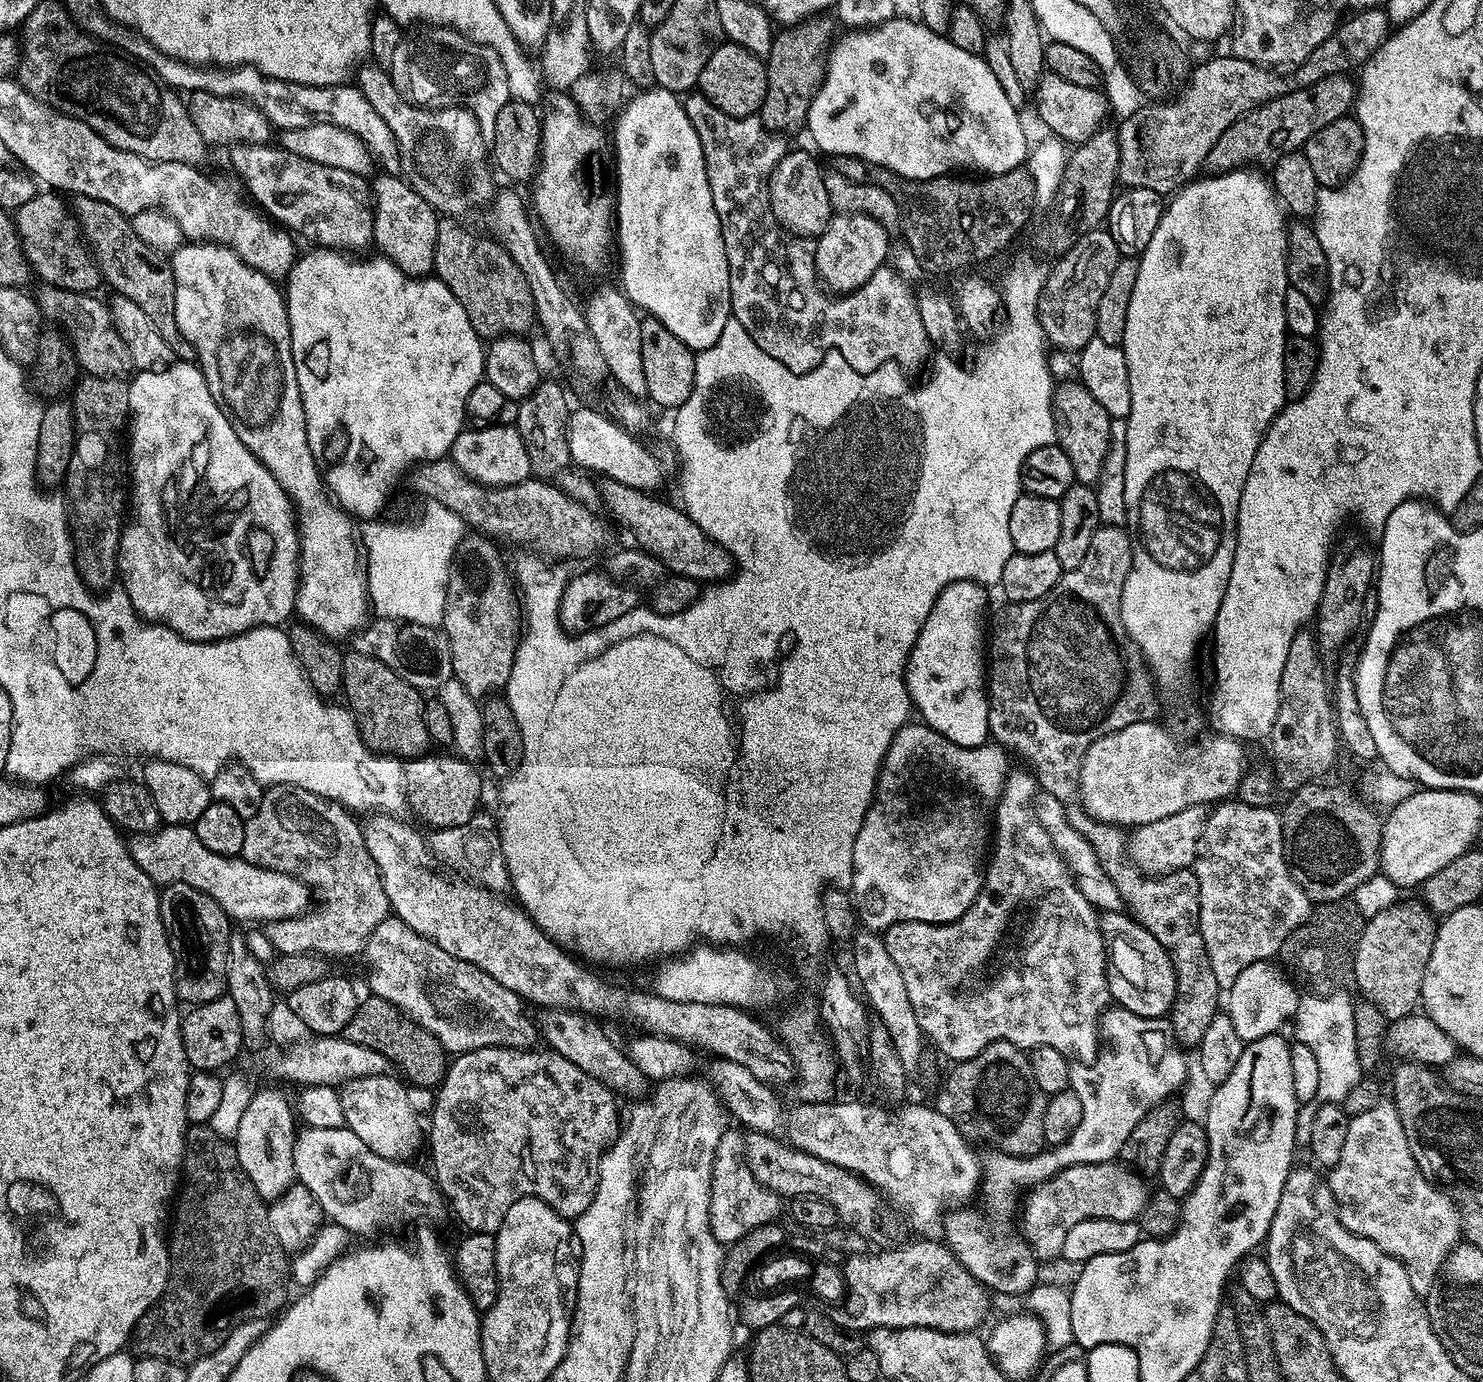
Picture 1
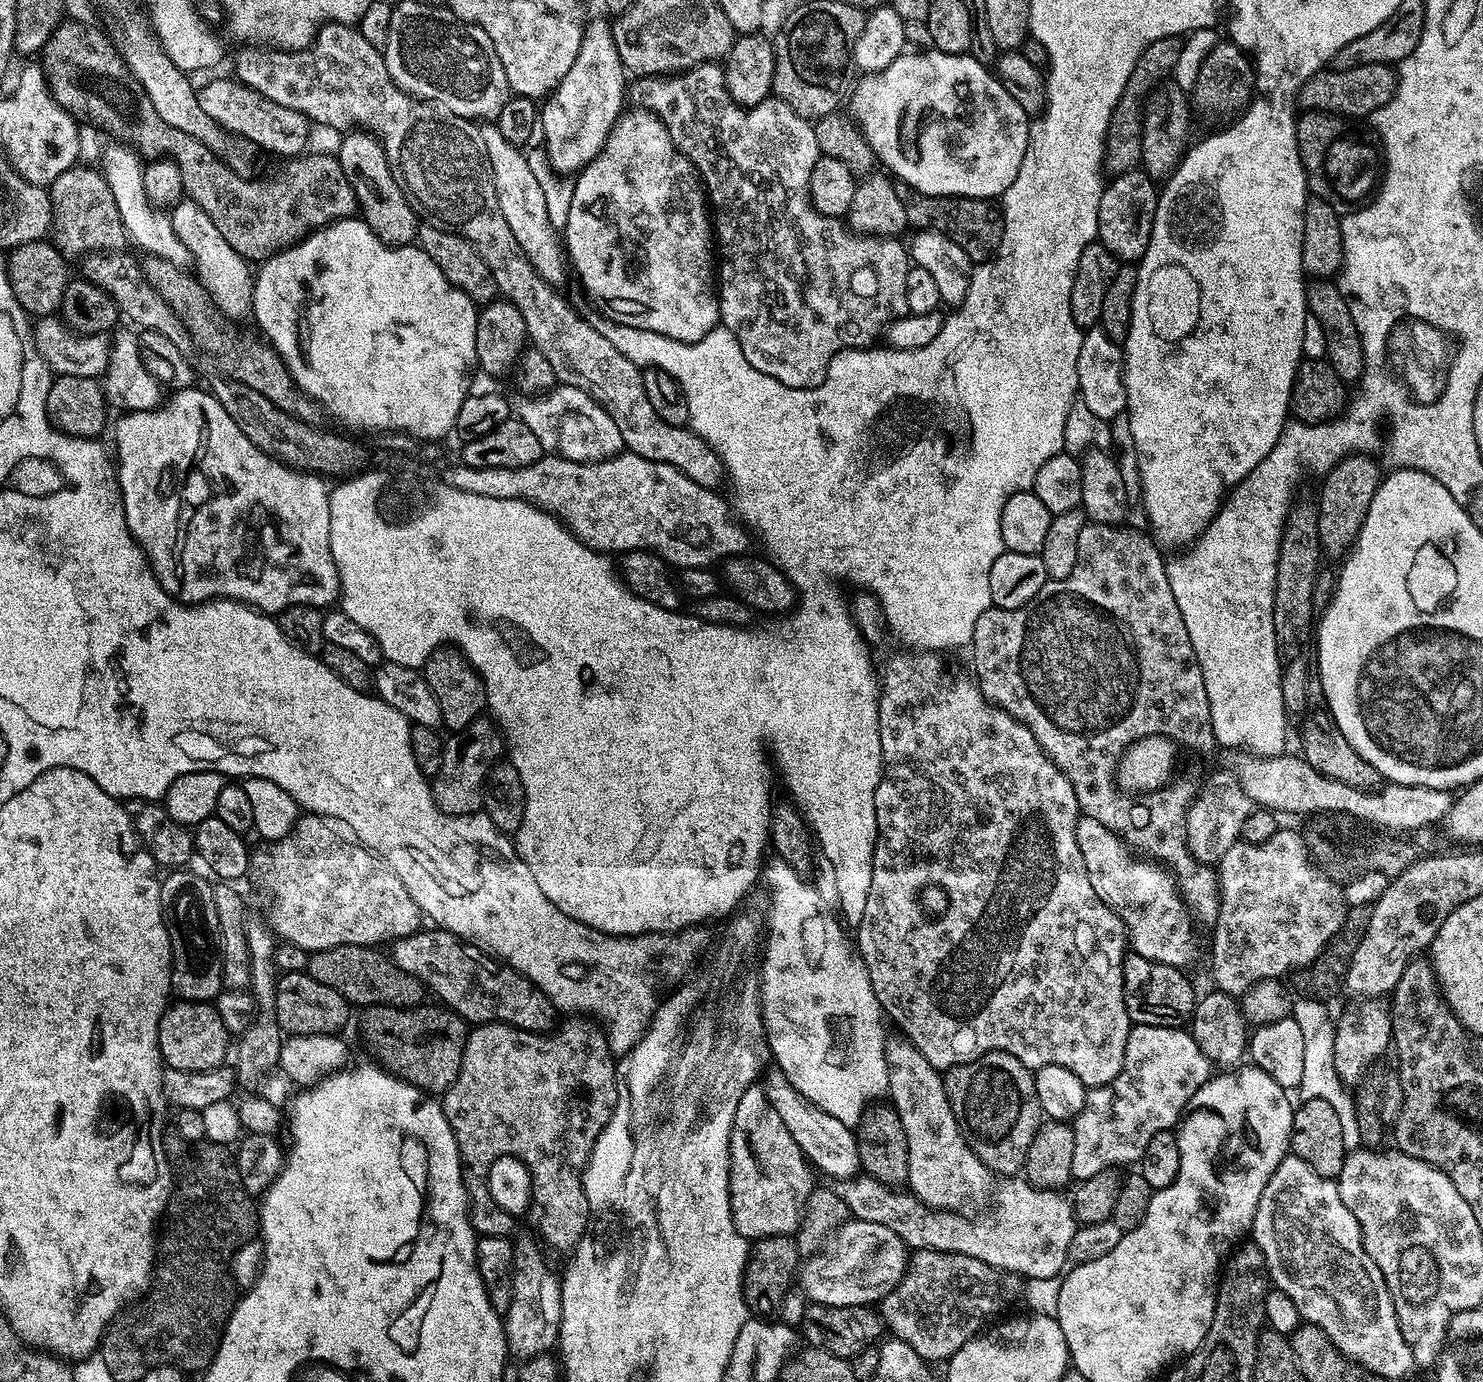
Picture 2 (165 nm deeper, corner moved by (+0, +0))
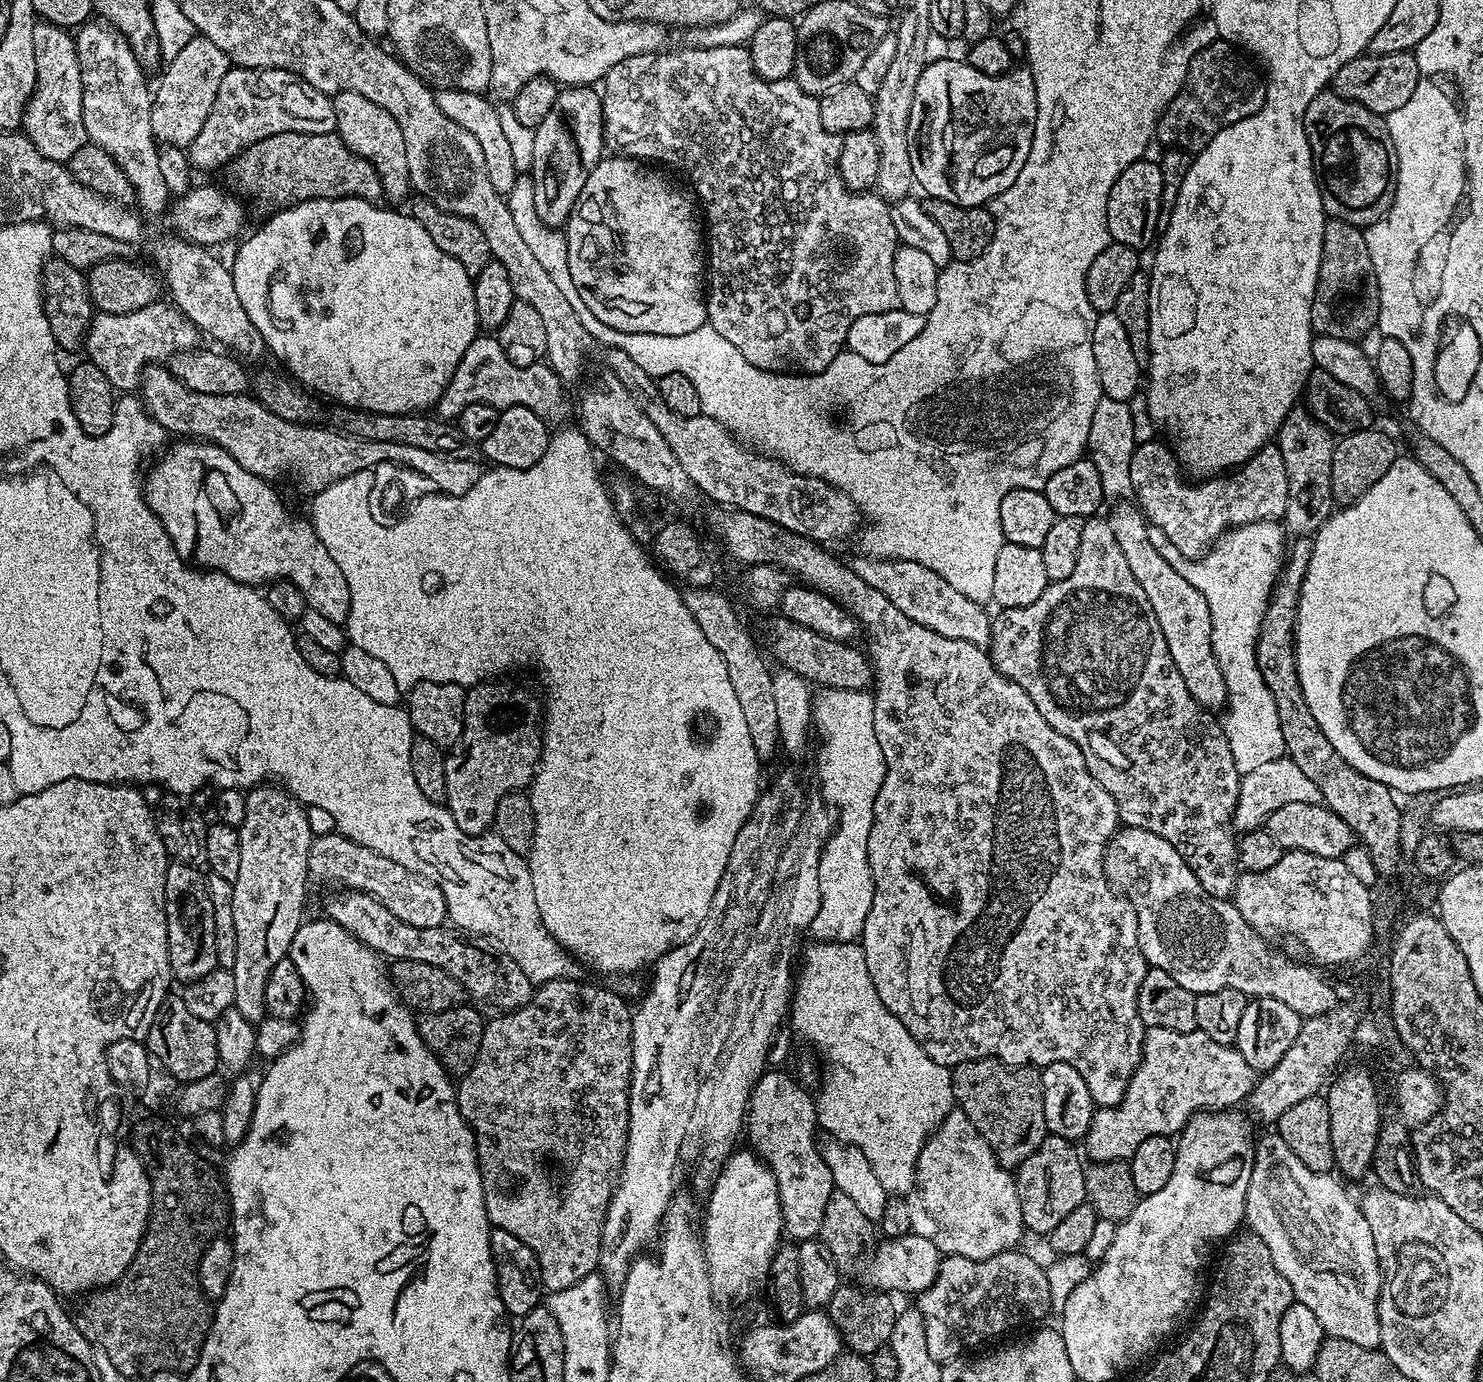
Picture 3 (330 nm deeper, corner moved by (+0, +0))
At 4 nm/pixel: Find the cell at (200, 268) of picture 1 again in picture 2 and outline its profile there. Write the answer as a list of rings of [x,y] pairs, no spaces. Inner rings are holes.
[[[181,202],[171,209],[170,215],[174,234],[178,234],[182,246],[186,246],[191,263],[196,263],[195,275],[208,291],[208,296],[224,317],[232,322],[240,322],[236,320],[253,311],[254,272],[253,269],[248,269],[251,268],[249,261],[242,259],[234,246],[230,246],[226,238],[222,238],[210,214],[206,214],[196,204]]]

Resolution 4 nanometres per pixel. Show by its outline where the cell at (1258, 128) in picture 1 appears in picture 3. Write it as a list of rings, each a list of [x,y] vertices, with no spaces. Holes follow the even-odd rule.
[[[1410,51],[1381,56],[1371,54],[1356,56],[1342,65],[1338,74],[1334,74],[1330,88],[1342,98],[1358,102],[1366,106],[1366,110],[1386,118],[1394,110],[1399,110],[1404,103],[1410,102],[1414,86],[1418,86],[1418,62],[1415,51]]]

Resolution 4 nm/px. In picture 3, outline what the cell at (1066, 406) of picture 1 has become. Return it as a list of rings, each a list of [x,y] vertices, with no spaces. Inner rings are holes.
[[[1116,502],[1111,505],[1112,513],[1106,519],[1110,530],[1114,530],[1114,538],[1122,549],[1122,555],[1130,566],[1130,574],[1138,578],[1138,586],[1146,594],[1146,602],[1150,602],[1150,610],[1154,618],[1158,618],[1158,626],[1162,630],[1162,638],[1166,638],[1166,646],[1170,658],[1174,658],[1174,666],[1178,666],[1178,674],[1186,682],[1186,690],[1202,707],[1209,710],[1223,709],[1228,702],[1226,684],[1222,678],[1222,670],[1218,670],[1218,658],[1214,658],[1212,646],[1212,627],[1210,626],[1210,606],[1206,606],[1206,598],[1186,582],[1180,574],[1151,545],[1148,528],[1149,523],[1143,513],[1131,503]]]

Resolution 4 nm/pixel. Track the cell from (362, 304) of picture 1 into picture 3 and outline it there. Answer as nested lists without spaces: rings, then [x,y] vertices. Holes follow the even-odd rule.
[[[347,196],[333,200],[307,200],[290,208],[273,211],[273,216],[237,250],[236,261],[231,261],[230,269],[235,289],[238,290],[239,301],[249,315],[250,322],[258,328],[258,333],[265,340],[267,351],[272,356],[276,355],[289,368],[287,371],[305,389],[313,393],[321,392],[322,395],[345,404],[345,409],[348,410],[378,414],[420,414],[439,402],[458,362],[462,362],[462,354],[466,354],[466,350],[478,335],[472,289],[473,277],[469,276],[466,270],[462,270],[461,264],[454,262],[454,258],[438,250],[434,238],[426,234],[426,230],[411,214],[407,211],[391,212],[384,207],[366,202],[362,198]]]

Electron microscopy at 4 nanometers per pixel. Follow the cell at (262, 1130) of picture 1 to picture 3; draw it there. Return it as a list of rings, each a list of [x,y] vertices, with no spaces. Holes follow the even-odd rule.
[[[265,782],[246,792],[246,818],[239,826],[240,857],[238,858],[238,878],[232,881],[232,909],[234,910],[234,934],[238,938],[238,950],[234,954],[234,1007],[242,1018],[259,1022],[265,1019],[266,982],[270,970],[278,966],[291,953],[294,934],[305,923],[304,891],[308,888],[308,855],[314,839],[314,829],[310,826],[309,813],[305,805],[283,786]]]

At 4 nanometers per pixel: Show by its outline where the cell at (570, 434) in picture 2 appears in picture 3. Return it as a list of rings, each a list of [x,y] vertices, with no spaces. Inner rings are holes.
[[[480,334],[472,341],[466,354],[462,354],[462,362],[458,362],[446,390],[434,405],[434,412],[439,419],[452,422],[460,417],[466,406],[475,404],[489,404],[499,409],[526,406],[549,425],[560,426],[568,416],[568,400],[564,397],[563,387],[560,377],[547,363],[516,364],[506,358],[495,335]]]

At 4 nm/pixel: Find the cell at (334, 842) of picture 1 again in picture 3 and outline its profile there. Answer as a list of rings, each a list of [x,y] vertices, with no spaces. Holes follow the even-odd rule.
[[[335,830],[325,836],[317,835],[313,839],[310,854],[308,855],[308,874],[309,877],[315,879],[317,876],[320,880],[329,880],[332,884],[340,884],[336,886],[343,886],[353,892],[370,894],[376,900],[381,900],[399,920],[406,922],[410,926],[438,928],[448,920],[446,898],[442,894],[440,887],[432,883],[431,880],[425,880],[423,876],[414,874],[406,866],[398,866],[398,862],[390,862],[390,858],[382,858],[382,854],[364,848],[362,845],[354,843],[353,840],[347,840],[346,837],[341,836]]]

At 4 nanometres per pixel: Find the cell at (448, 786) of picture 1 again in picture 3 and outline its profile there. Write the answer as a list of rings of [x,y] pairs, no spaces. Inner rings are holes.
[[[481,682],[471,685],[464,697],[464,725],[458,742],[445,758],[446,794],[443,803],[458,822],[458,830],[471,836],[485,835],[494,825],[498,802],[511,792],[527,789],[540,762],[542,747],[542,700],[516,684]]]

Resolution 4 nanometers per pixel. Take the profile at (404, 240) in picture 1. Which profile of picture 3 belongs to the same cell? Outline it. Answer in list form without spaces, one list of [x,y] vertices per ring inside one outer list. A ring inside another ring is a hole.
[[[353,92],[336,93],[332,97],[332,105],[336,107],[336,135],[346,142],[350,151],[358,154],[358,158],[366,158],[366,162],[378,170],[378,178],[382,178],[382,190],[389,201],[407,201],[408,192],[413,191],[410,162],[406,162],[406,141],[402,138],[398,122],[394,122],[394,114],[382,110],[382,106],[370,102],[370,98],[362,98],[362,94]]]

